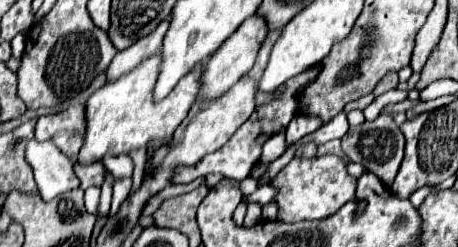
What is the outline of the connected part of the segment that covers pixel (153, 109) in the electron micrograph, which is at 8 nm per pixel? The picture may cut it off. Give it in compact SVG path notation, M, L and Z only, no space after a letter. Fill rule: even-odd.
M157 55L149 57L145 63L141 63L141 67L137 67L137 71L123 75L117 81L105 83L99 91L95 91L87 99L85 135L81 149L73 159L75 163L89 165L101 161L105 155L121 155L121 153L131 153L135 149L149 149L151 141L165 139L175 133L177 125L189 113L189 107L195 103L201 67L197 67L193 75L181 79L181 83L177 83L177 87L165 99L153 103L153 99L149 99L149 91L157 81L157 63L161 63Z

